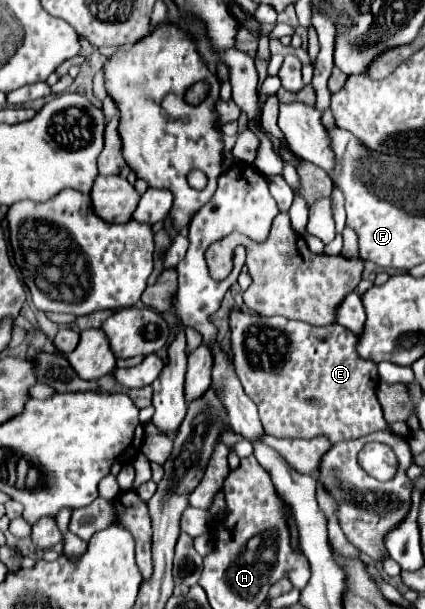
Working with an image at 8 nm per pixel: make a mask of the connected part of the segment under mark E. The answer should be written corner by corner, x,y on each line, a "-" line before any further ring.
231,312
231,344
233,344
233,362
235,362
235,370
237,376
241,378
241,384
247,392
247,396
257,404
259,408
259,416
263,422
263,428
267,434
277,436
277,438
317,438
317,436
325,436
329,438
331,444
339,444
343,440
355,440
361,436
367,436
371,432
377,430
391,430
393,434
407,438
409,436
409,428
407,424
387,424
383,414
381,414
381,404
377,400
377,384
379,384
379,372
377,372
377,364
369,362
369,360
361,360
355,352
355,344
357,344
357,334
353,334
351,330
347,330
345,326
339,324
327,324
327,326
311,326
307,322
299,322
299,320
287,320
283,316
259,316
259,314
247,314
247,312

